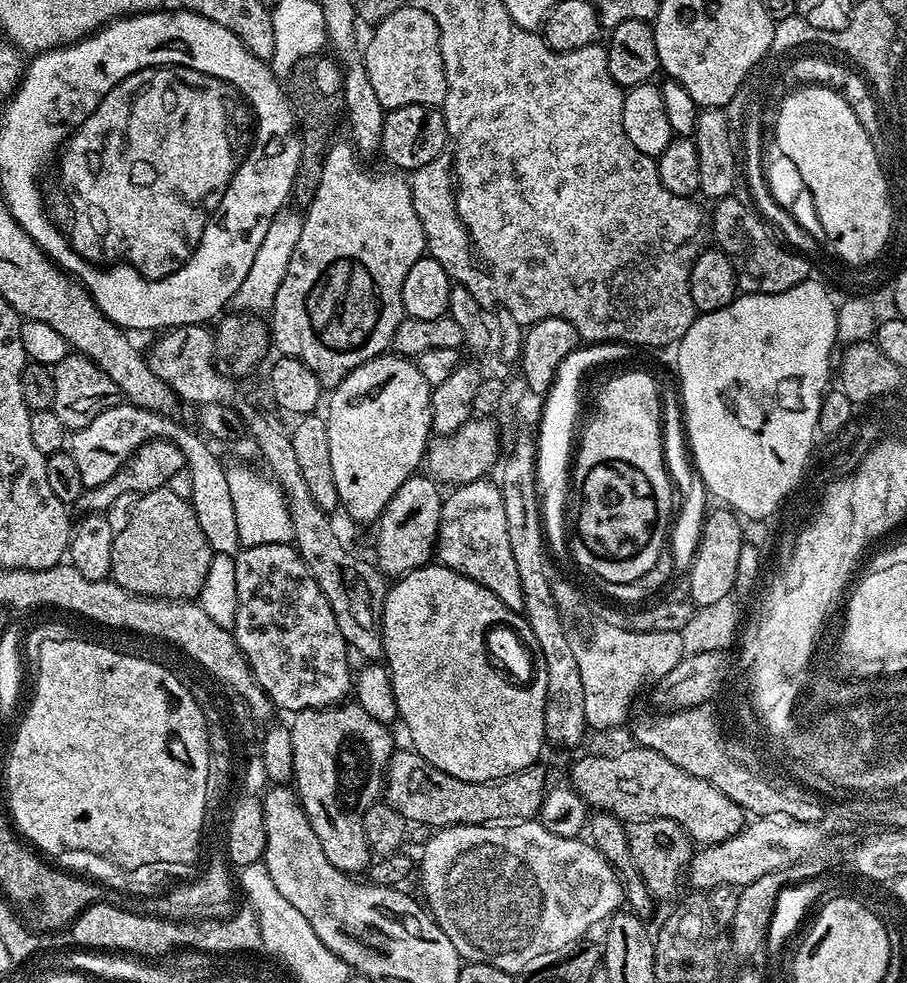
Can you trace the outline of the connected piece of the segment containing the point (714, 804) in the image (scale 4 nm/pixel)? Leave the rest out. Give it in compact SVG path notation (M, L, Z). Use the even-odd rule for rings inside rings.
M631 747L614 756L584 756L573 764L570 782L591 809L609 813L623 822L654 817L673 820L700 846L720 844L743 830L744 810L730 802L716 786L679 770L657 751Z

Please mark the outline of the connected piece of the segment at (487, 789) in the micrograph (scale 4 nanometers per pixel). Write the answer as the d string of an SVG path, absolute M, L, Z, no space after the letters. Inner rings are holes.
M405 748L397 749L388 764L384 800L413 825L441 828L502 824L535 819L549 784L550 779L542 764L532 765L526 771L504 780L468 783L437 770L412 749Z

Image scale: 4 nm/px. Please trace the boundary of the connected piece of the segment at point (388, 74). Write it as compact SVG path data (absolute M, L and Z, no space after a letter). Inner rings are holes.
M427 7L396 9L375 25L371 32L368 45L363 45L362 59L380 105L386 110L407 104L443 105L447 86L440 53L440 35Z

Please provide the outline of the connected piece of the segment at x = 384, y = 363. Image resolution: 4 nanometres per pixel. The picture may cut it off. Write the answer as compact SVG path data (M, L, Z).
M385 354L375 356L372 360L367 360L365 364L359 364L353 372L346 374L346 378L342 378L340 384L331 389L330 396L332 396L332 401L328 404L328 412L326 411L328 433L330 434L330 462L334 469L334 486L338 486L338 498L343 511L348 511L349 518L357 520L360 524L368 524L371 520L372 523L379 521L381 514L384 513L385 506L390 502L390 498L394 498L398 486L402 486L402 482L406 482L410 477L417 475L418 469L425 463L425 452L428 449L430 437L433 435L432 388L426 382L426 378L422 378L422 374L411 359L397 354Z

